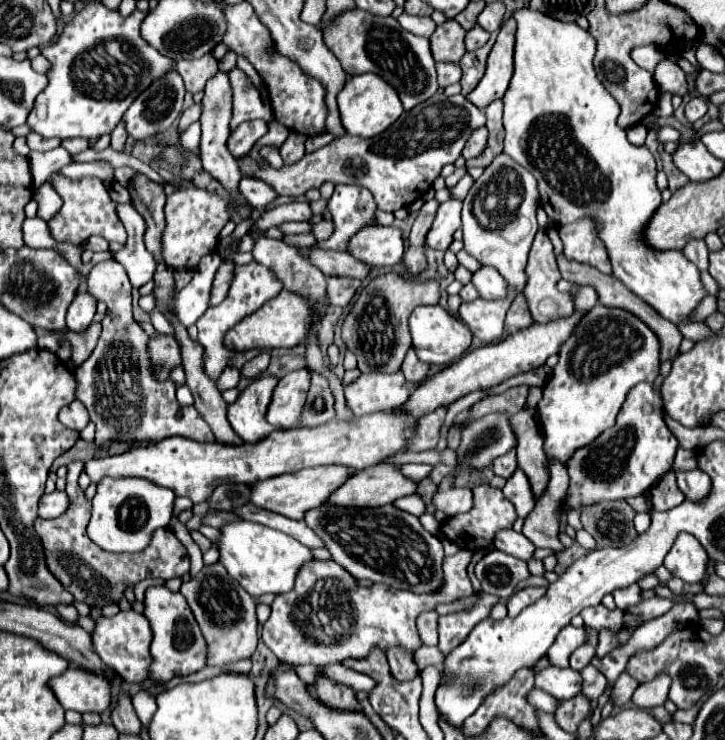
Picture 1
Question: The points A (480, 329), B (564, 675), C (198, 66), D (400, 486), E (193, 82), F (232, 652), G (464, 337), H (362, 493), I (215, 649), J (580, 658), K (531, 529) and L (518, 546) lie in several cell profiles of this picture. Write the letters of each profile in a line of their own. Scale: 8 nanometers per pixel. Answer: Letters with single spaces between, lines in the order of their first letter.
A
B
C E
D H
F I
G
J
K
L

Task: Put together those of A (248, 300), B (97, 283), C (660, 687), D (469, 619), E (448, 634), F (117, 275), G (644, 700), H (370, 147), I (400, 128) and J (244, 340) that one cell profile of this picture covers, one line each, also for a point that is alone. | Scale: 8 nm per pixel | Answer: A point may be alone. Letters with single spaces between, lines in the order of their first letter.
A
B F
C G
D E
H I
J

